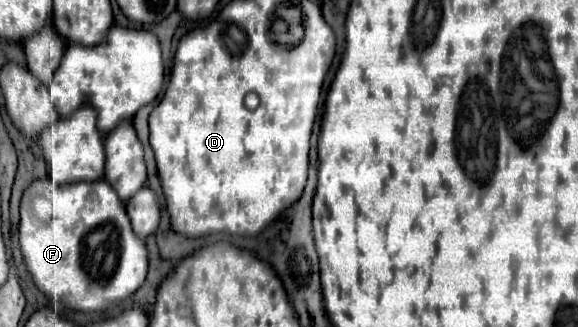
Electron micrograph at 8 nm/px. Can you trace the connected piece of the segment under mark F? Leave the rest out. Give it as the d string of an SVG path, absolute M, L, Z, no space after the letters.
M44 179L44 181L34 181L22 197L22 205L20 205L20 249L22 255L26 259L26 267L36 283L36 287L50 297L52 301L60 301L62 305L70 307L70 309L78 309L78 311L104 311L108 307L114 307L122 301L126 301L130 295L134 295L140 285L146 279L148 273L148 249L146 243L140 241L140 237L136 237L136 233L132 233L132 223L128 221L128 215L124 213L124 205L120 205L120 199L116 197L116 193L112 193L112 185L108 185L108 181L100 179L100 181L80 181L80 185L52 185L52 181Z

